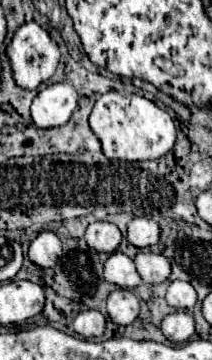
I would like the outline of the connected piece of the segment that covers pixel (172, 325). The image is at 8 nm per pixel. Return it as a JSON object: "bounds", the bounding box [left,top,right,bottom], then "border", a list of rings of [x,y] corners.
{"bounds":[161,311,195,343],"border":[[[175,311],[161,321],[163,335],[173,343],[185,343],[195,333],[193,317],[185,311]]]}

